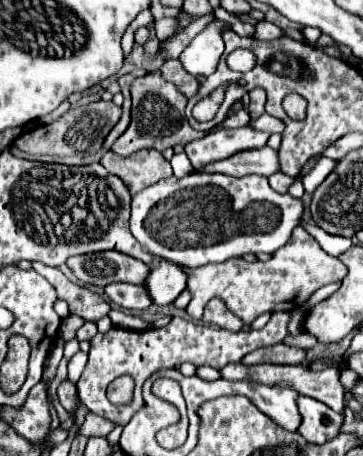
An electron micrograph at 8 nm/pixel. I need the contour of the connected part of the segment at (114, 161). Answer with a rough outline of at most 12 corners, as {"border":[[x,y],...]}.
{"border":[[154,149],[106,153],[104,167],[132,195],[174,175]]}

